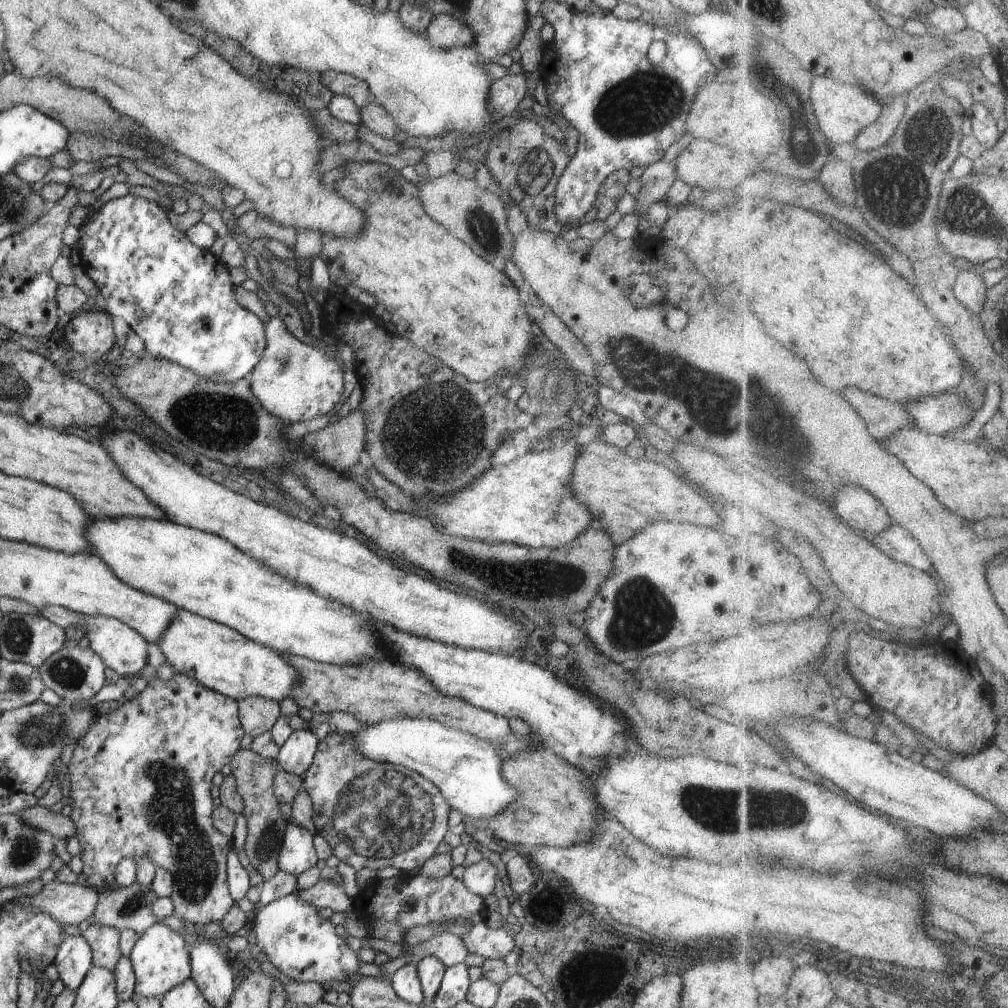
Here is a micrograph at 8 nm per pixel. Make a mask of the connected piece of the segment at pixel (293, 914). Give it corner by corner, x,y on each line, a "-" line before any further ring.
298,889
288,896
273,900
262,910
252,913
247,931
255,934
256,944
266,954
270,964
284,976
296,982
342,982
356,974
363,962
346,944
346,932
318,914
316,906
300,900

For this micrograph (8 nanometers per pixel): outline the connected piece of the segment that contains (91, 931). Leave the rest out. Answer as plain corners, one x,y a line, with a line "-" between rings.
94,922
81,934
92,949
93,966
106,968
106,970
114,972
114,968
116,968
117,962
121,957
118,944
119,930
117,928
108,928
108,926
100,926
98,922

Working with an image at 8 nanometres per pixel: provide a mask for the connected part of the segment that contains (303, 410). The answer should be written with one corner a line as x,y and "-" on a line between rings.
270,317
266,322
266,350
250,374
250,390
268,414
285,423
308,422
326,414
332,415
344,392
344,372
339,360
334,360
323,350
300,342
282,321
278,317

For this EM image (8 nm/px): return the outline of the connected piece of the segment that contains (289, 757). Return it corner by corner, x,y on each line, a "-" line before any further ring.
294,730
290,738
280,747
275,758
276,762
288,774
302,777
314,760
317,744
318,740
313,731

